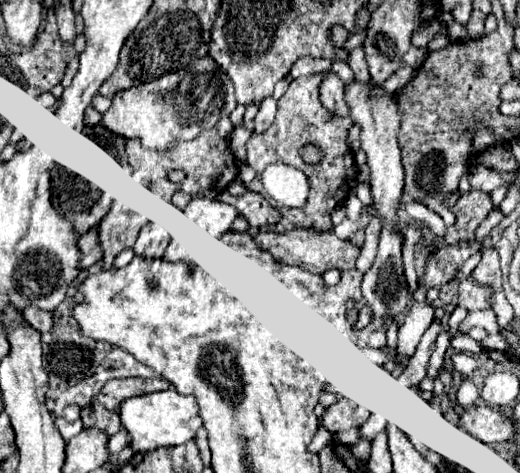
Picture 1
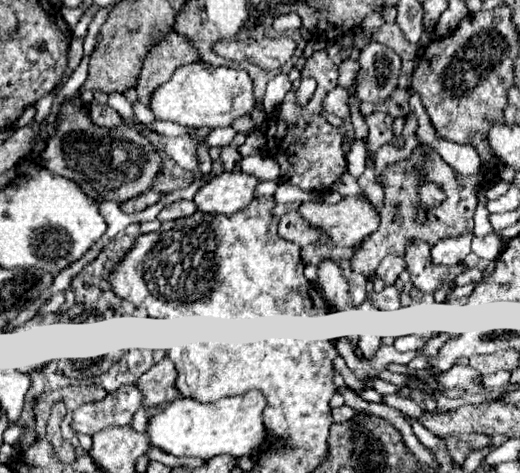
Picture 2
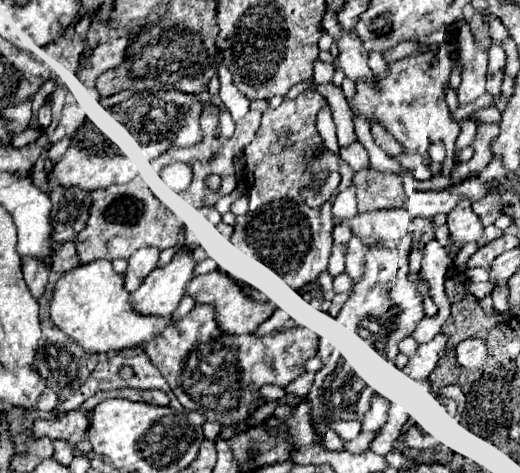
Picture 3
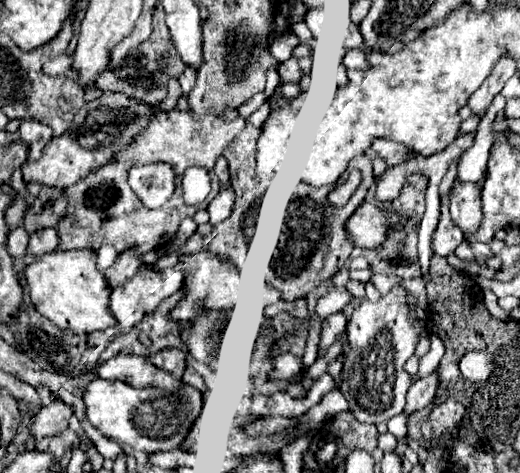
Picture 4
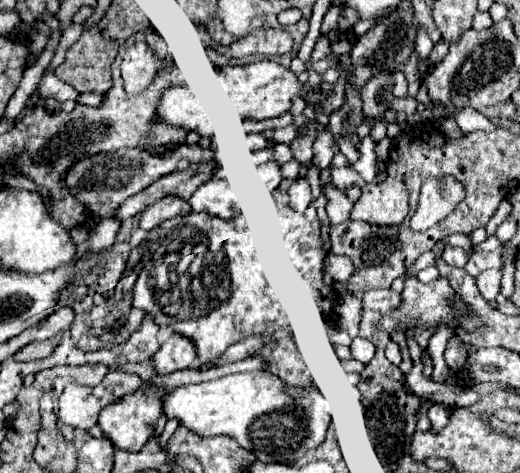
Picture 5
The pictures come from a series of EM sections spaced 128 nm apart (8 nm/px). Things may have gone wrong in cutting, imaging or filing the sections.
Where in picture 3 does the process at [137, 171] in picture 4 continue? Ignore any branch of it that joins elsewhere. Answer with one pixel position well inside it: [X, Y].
[175, 178]

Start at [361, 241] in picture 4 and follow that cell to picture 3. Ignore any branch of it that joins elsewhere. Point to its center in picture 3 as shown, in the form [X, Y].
[376, 228]

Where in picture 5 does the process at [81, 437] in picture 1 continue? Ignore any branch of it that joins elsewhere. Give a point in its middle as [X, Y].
[129, 425]

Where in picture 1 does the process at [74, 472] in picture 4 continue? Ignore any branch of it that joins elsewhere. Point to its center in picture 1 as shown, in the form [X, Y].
[95, 416]

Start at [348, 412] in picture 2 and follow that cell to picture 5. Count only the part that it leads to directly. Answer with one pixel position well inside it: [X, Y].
[279, 427]

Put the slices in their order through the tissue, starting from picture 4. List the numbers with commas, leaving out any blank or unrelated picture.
4, 3, 1, 2, 5

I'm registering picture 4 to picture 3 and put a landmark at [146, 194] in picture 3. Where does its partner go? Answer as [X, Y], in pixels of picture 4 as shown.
[138, 184]

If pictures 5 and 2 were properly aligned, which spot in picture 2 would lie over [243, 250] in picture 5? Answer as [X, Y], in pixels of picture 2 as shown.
[243, 240]

